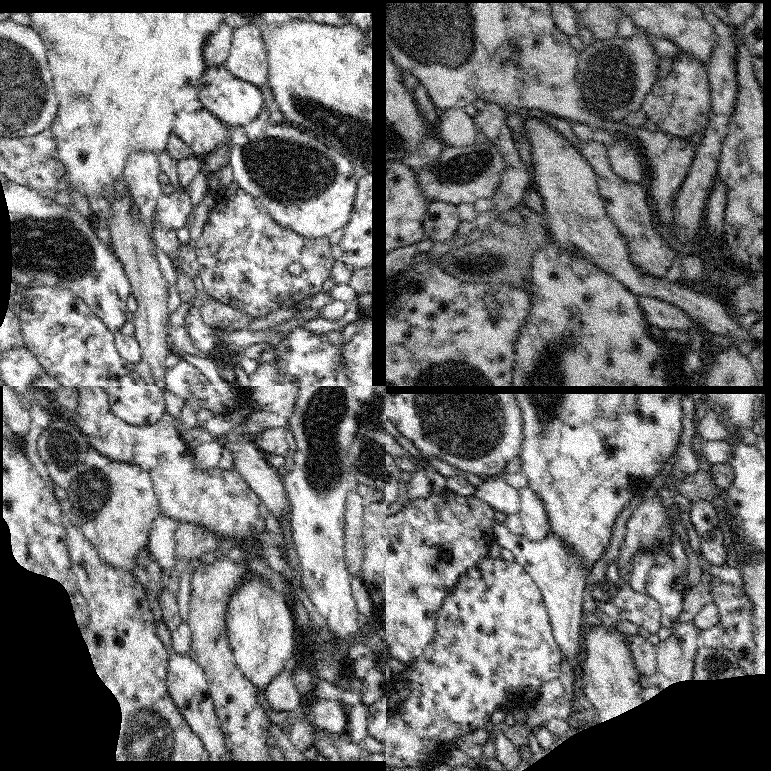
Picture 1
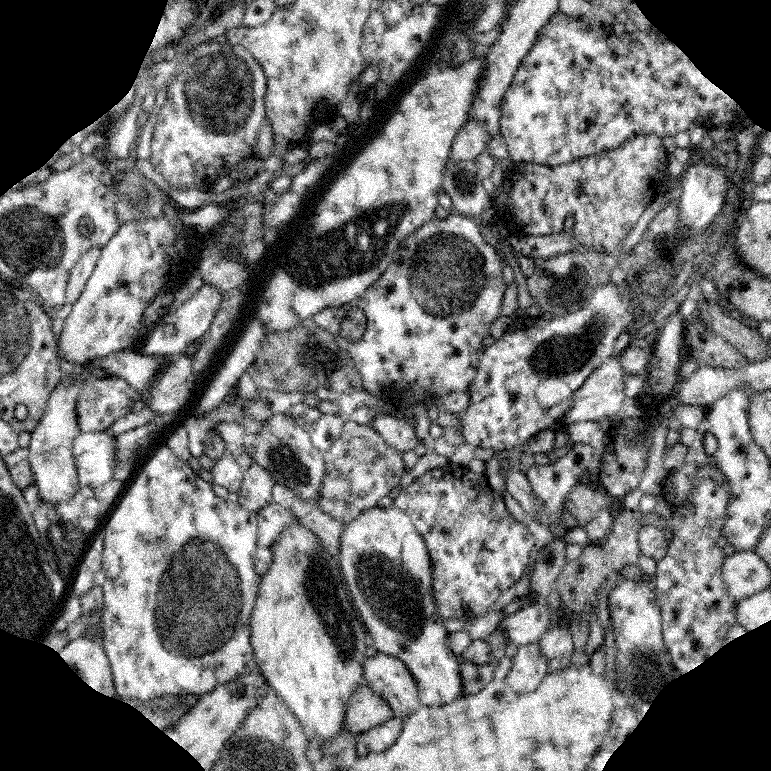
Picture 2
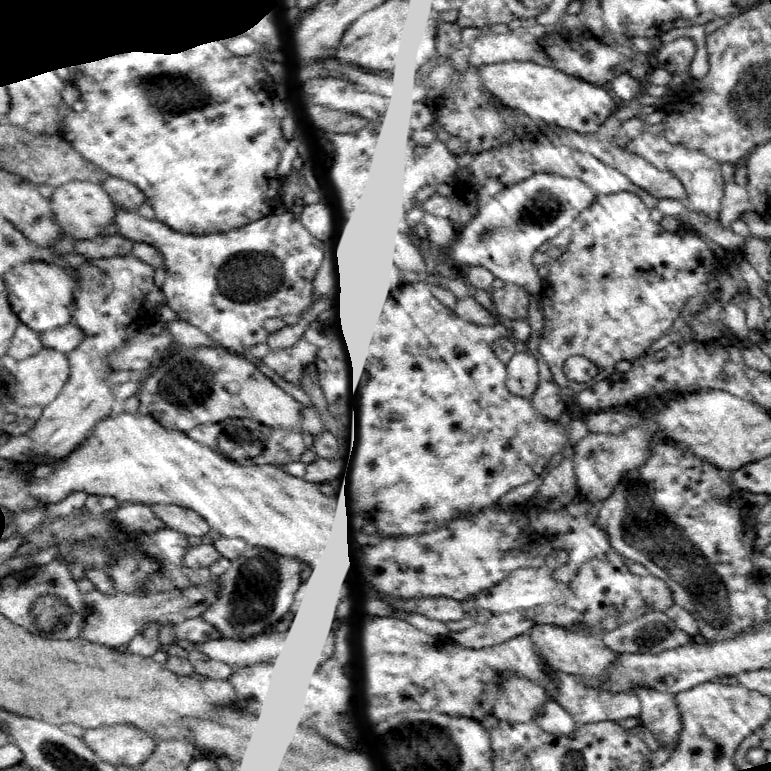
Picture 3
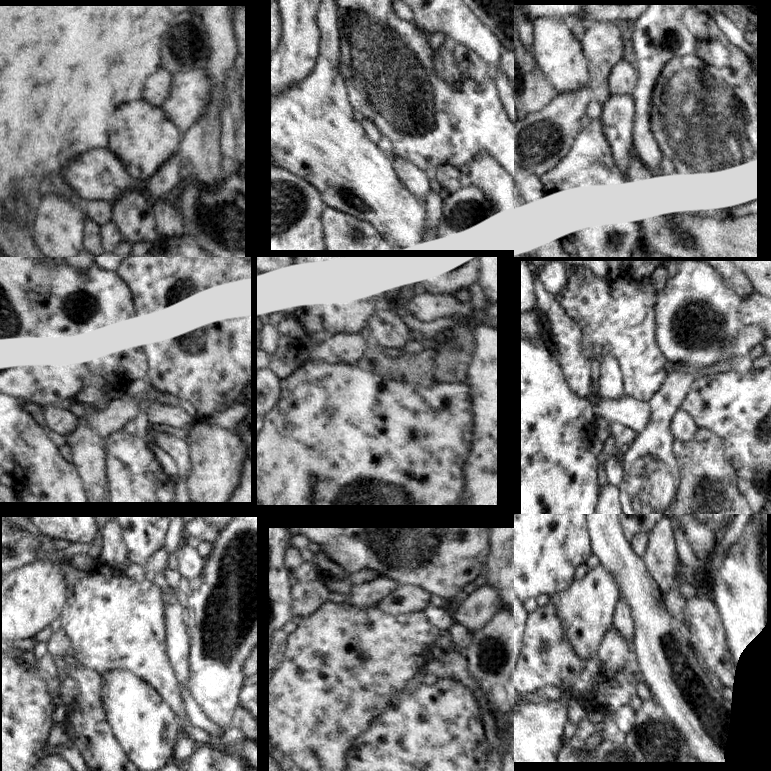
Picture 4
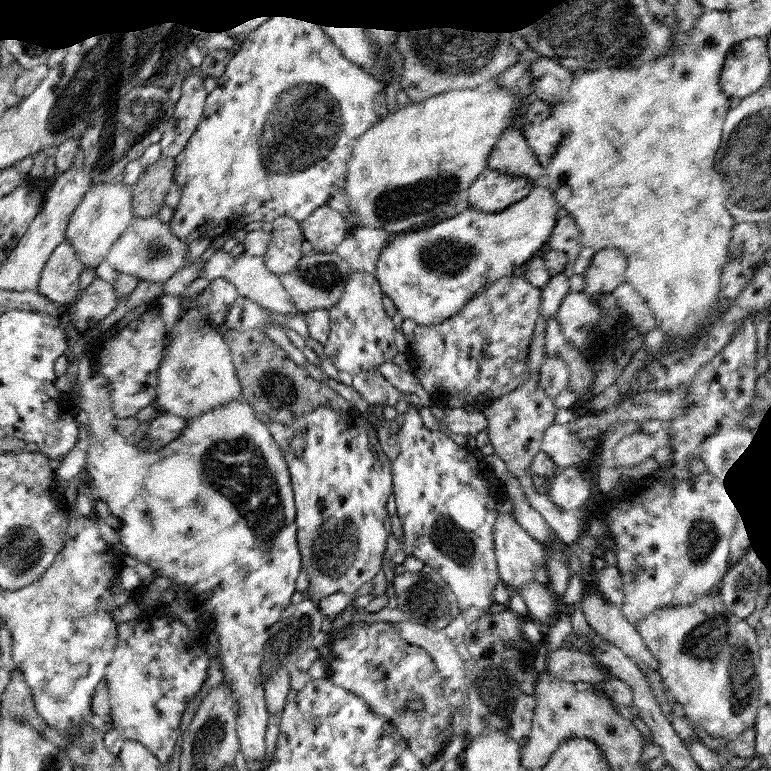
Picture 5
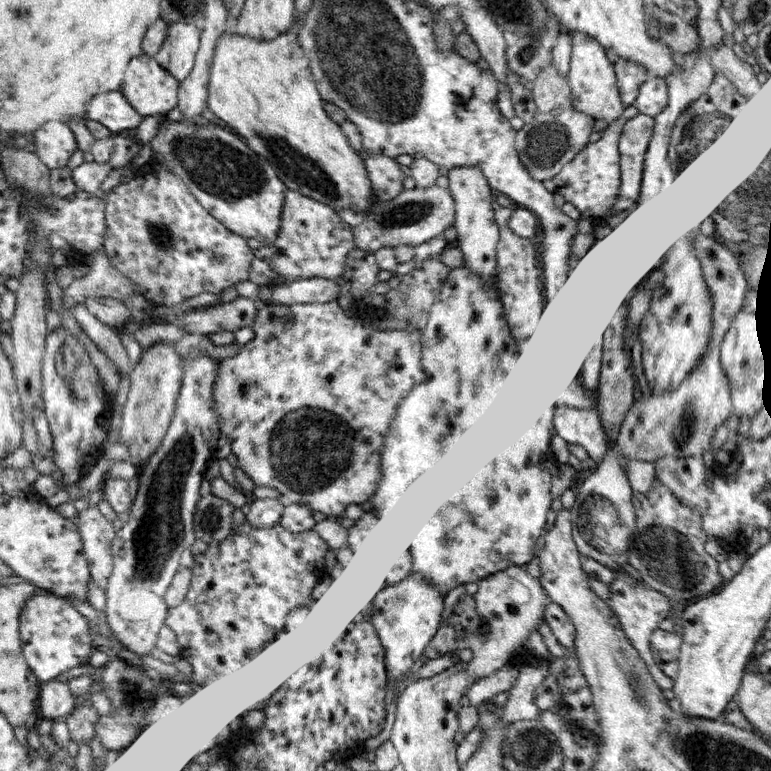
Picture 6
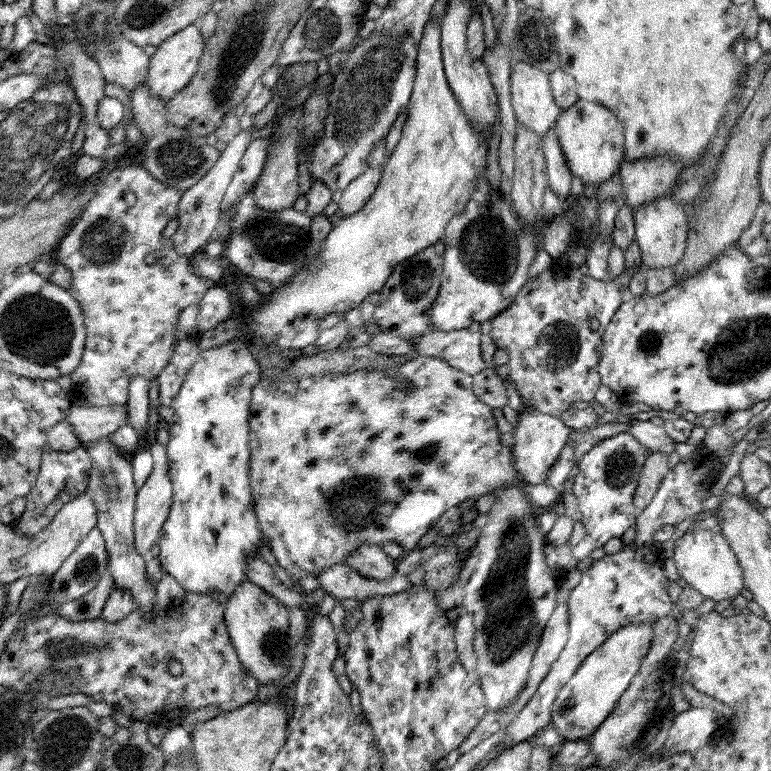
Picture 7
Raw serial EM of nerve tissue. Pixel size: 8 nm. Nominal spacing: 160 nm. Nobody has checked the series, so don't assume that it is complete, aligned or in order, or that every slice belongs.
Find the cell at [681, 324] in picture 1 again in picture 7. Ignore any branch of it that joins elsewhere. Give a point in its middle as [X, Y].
[90, 423]

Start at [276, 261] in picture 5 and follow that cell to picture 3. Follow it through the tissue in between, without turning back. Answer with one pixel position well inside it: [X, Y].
[183, 519]

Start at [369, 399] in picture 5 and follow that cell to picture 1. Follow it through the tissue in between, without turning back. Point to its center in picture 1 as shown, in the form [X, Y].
[367, 281]

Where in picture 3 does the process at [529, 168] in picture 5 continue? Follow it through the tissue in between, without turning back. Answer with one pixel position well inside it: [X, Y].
[42, 375]

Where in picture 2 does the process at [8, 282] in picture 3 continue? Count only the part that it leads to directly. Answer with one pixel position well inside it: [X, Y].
[388, 675]

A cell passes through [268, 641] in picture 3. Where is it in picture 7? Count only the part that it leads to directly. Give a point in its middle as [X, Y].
[199, 211]

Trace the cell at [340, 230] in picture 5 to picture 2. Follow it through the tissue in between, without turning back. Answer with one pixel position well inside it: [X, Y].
[274, 518]

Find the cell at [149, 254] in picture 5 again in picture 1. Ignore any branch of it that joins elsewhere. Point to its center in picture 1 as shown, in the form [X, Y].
[614, 73]

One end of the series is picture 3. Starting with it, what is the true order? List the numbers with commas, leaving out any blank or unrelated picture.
3, 7, 4, 6, 1, 2, 5

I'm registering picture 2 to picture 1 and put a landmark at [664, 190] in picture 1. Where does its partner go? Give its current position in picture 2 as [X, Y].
[176, 350]

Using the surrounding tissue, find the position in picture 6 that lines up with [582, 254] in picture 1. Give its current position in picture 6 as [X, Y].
[469, 305]

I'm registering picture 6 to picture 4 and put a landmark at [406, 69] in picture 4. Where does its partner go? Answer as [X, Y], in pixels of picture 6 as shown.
[395, 52]

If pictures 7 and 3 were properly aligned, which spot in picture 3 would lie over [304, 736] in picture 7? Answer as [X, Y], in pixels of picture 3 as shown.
[700, 376]

